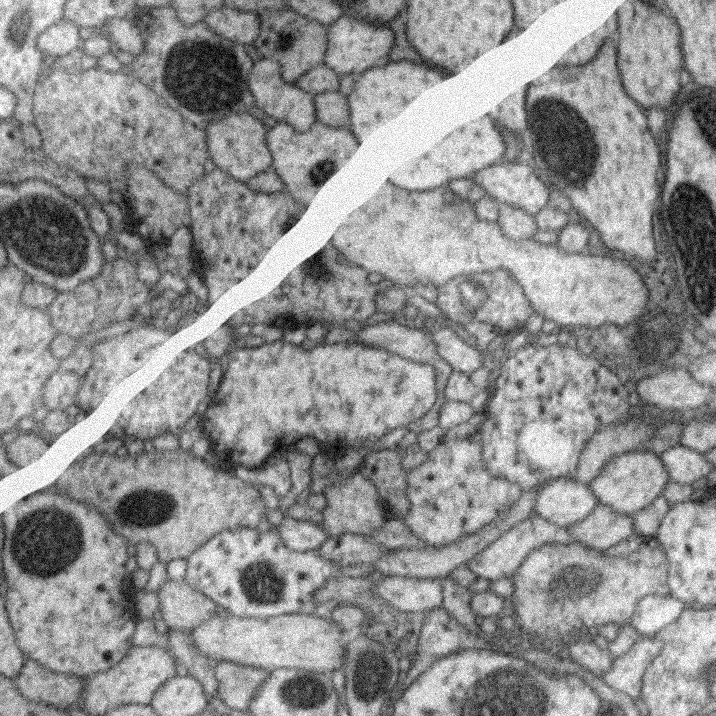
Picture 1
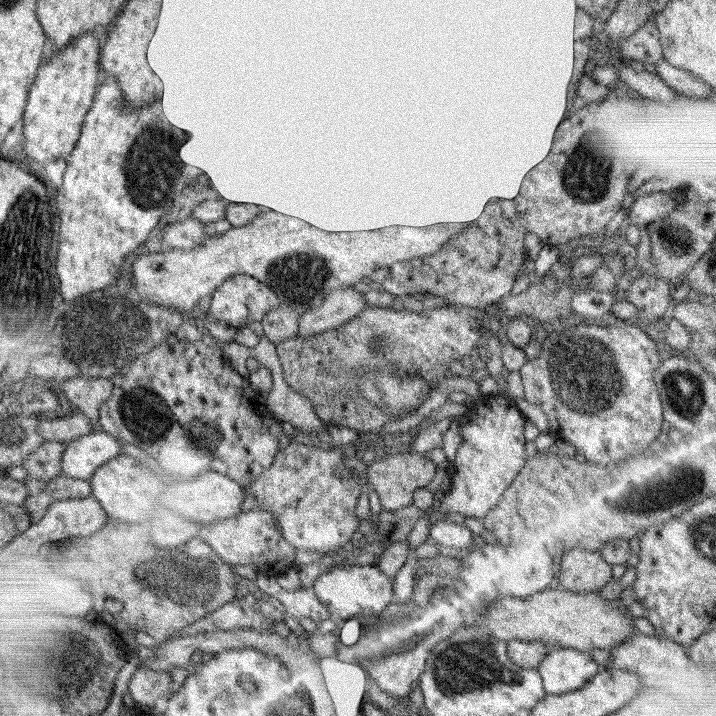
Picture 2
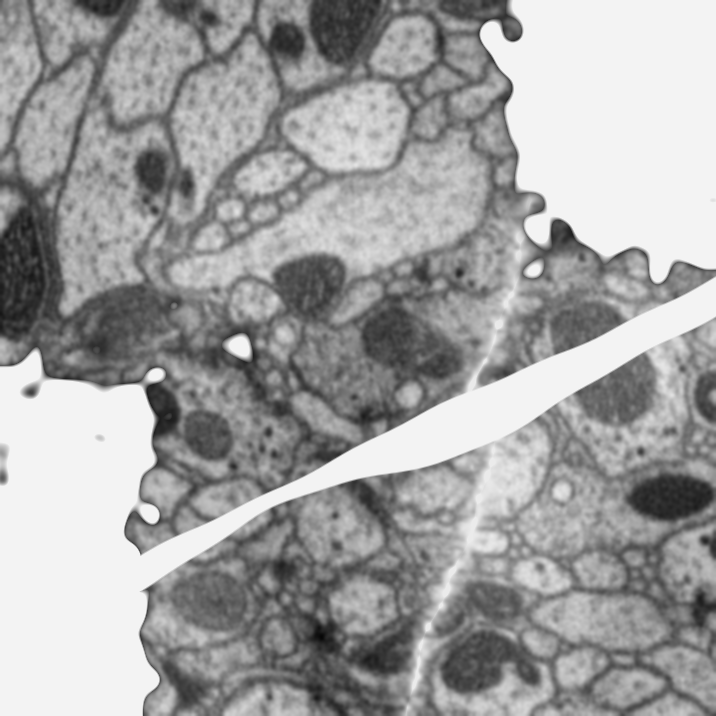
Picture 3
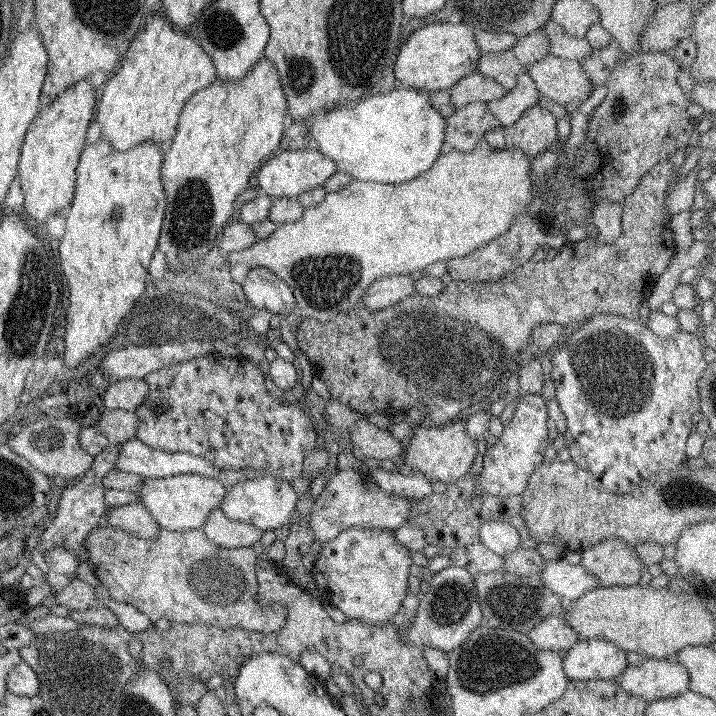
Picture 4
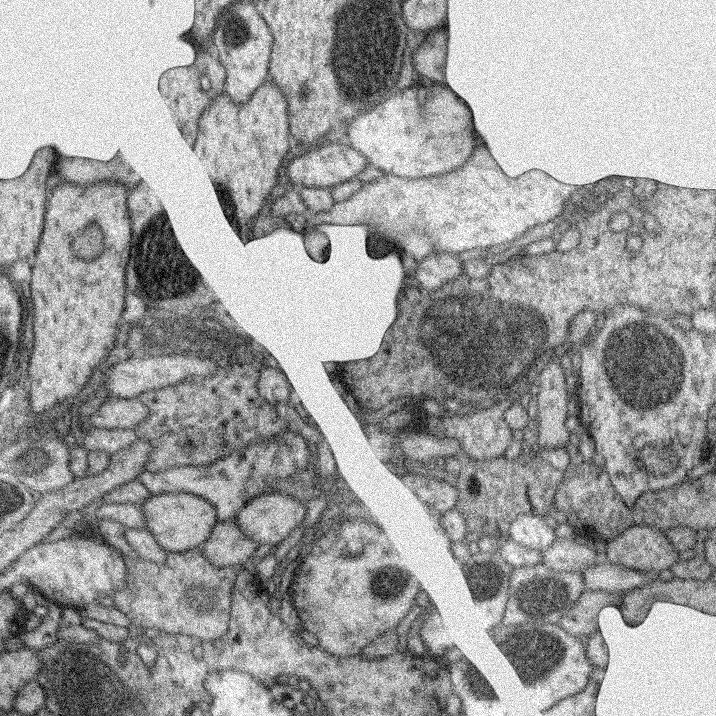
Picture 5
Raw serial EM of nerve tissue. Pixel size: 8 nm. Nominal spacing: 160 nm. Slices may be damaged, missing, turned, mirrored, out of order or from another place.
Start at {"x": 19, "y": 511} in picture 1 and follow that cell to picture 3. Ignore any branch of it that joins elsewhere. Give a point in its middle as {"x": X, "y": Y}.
{"x": 713, "y": 560}

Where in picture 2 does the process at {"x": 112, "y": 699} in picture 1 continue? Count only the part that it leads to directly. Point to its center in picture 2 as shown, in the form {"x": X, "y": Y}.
{"x": 662, "y": 665}

